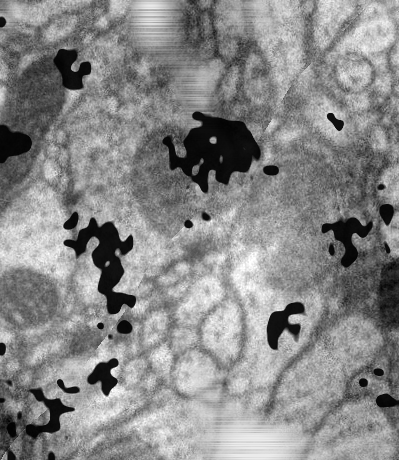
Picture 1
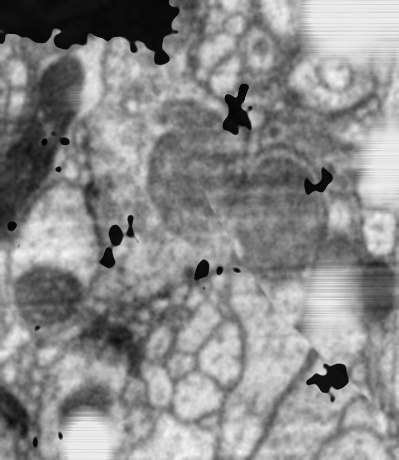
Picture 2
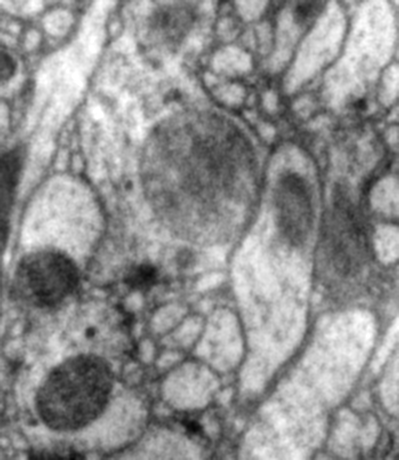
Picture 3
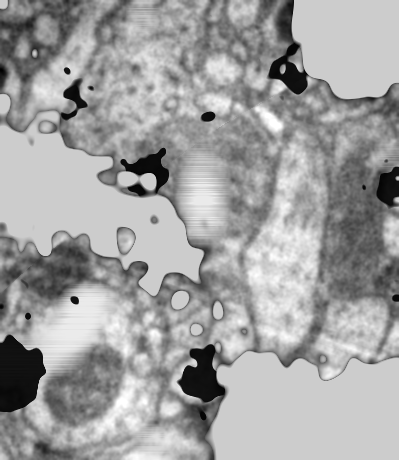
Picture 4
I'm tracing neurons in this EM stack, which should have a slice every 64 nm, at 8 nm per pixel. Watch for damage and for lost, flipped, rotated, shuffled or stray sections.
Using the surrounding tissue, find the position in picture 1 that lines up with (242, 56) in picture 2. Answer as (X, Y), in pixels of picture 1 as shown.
(239, 79)

